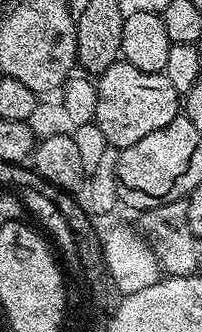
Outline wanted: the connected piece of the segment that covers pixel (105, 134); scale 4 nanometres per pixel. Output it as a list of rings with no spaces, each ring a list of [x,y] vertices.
[[[118,61],[101,73],[95,84],[98,95],[98,104],[95,105],[95,127],[101,130],[102,137],[106,139],[104,142],[110,147],[120,149],[127,145],[135,145],[135,141],[155,133],[155,129],[163,129],[163,125],[171,125],[171,121],[178,118],[179,93],[175,85],[171,85],[169,78],[160,71],[147,73],[143,69],[135,69],[135,65]]]

